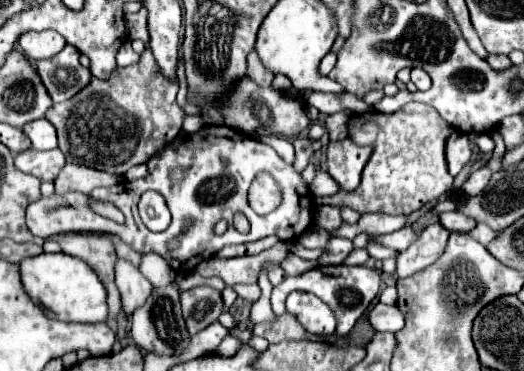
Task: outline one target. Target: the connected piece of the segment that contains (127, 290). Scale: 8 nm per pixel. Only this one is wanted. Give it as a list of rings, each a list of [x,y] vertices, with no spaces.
[[[126,260],[116,262],[116,286],[120,290],[122,312],[126,316],[132,316],[134,310],[144,306],[146,298],[152,294],[152,284]]]

